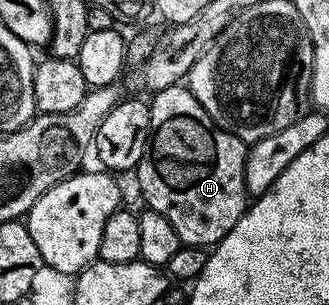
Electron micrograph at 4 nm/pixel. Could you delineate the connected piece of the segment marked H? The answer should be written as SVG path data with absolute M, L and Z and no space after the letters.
M185 85L169 86L157 91L149 99L149 104L150 141L146 143L144 156L136 167L138 190L146 201L145 205L160 212L160 216L164 216L170 221L172 228L176 228L176 236L180 236L183 246L213 248L220 240L224 240L224 236L228 236L228 232L232 232L248 205L247 143L219 128L212 116L204 112L200 100L196 100L196 96L192 96Z

